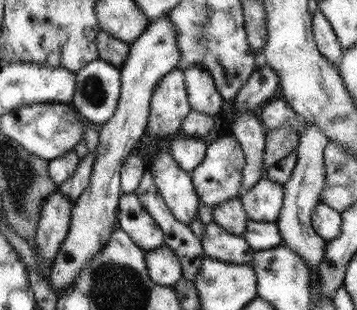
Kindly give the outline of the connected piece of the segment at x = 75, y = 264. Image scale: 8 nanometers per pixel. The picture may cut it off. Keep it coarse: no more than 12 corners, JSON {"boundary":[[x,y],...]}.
{"boundary":[[167,16],[119,68],[89,182],[52,261],[56,294],[115,228],[120,168],[145,140],[152,89],[179,59]]}

